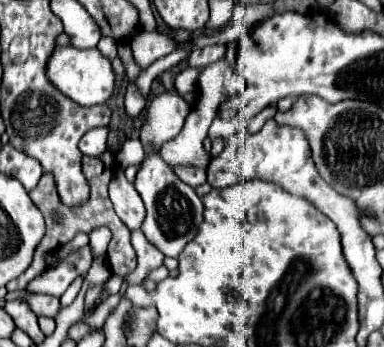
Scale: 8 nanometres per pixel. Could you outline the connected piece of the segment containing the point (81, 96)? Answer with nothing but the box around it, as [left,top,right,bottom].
[48,45,116,107]

